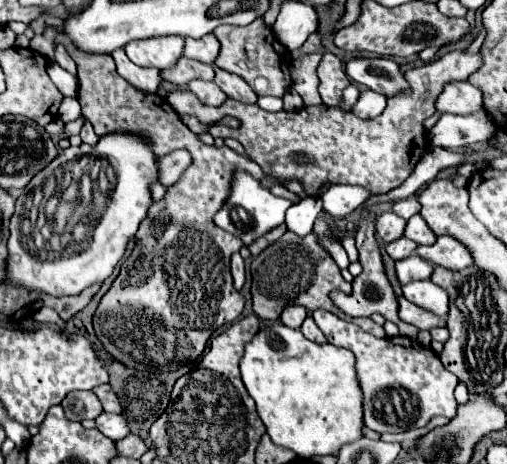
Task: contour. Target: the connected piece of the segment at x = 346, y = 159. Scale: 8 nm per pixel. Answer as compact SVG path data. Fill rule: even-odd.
M455 50L455 52L447 52L445 56L441 56L439 60L433 60L429 64L423 64L419 68L407 70L407 82L409 88L403 90L401 94L395 94L391 98L387 98L387 108L375 118L375 120L361 120L357 118L353 112L343 112L339 108L329 108L329 106L311 106L311 108L301 108L301 110L293 110L293 112L267 112L261 110L257 104L243 104L237 100L227 98L221 106L213 108L213 106L205 106L201 104L191 92L169 92L167 102L173 106L173 110L177 110L177 114L191 114L195 118L199 118L201 124L207 126L207 132L213 138L235 138L243 144L245 152L261 166L265 178L261 180L263 186L271 188L275 184L285 184L289 180L299 180L303 184L303 190L307 196L321 196L329 186L333 184L355 184L355 186L363 186L367 188L371 194L385 194L397 186L401 186L413 172L415 164L421 160L423 152L429 146L427 140L427 130L423 126L423 122L433 116L435 112L435 98L441 94L443 86L453 82L453 80L467 80L477 68L481 66L481 56L479 54L467 54L463 50ZM223 116L235 116L241 120L241 128L229 128L229 126L217 126L215 122ZM291 152L305 152L309 156L313 156L313 166L297 166L291 160Z

